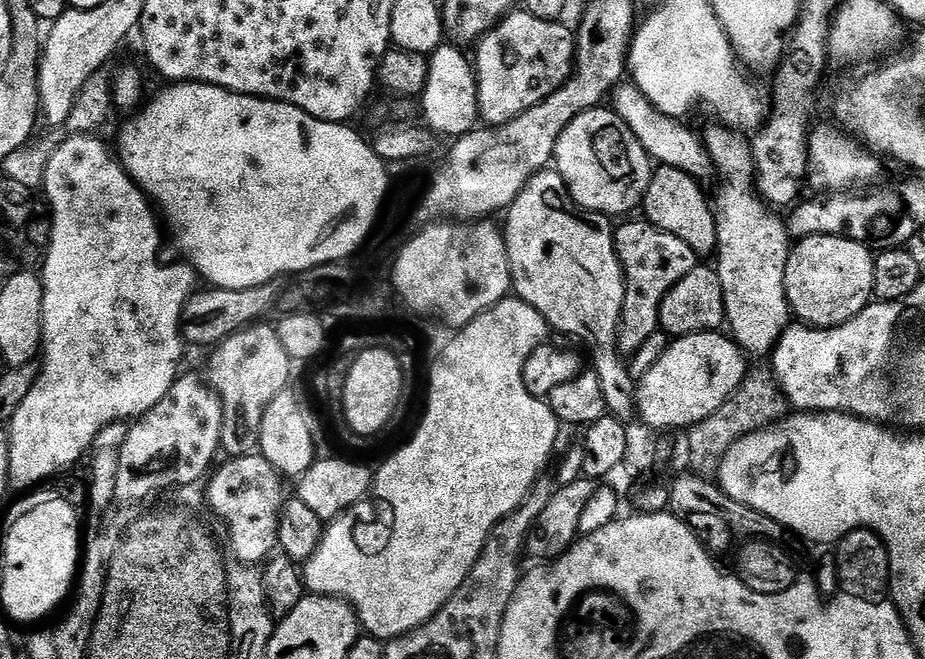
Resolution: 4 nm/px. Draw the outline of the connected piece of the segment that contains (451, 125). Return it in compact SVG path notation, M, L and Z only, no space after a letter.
M445 42L428 57L428 81L418 100L424 107L427 127L437 137L459 138L473 131L478 124L476 73L469 57L467 60L455 47L459 48L455 43Z

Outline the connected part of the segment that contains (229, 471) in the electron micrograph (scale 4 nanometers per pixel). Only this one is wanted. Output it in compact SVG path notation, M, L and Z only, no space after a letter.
M240 454L228 458L218 468L207 481L208 504L224 519L233 554L244 564L263 565L278 548L280 510L286 499L284 488L280 485L282 477L269 460L259 454Z

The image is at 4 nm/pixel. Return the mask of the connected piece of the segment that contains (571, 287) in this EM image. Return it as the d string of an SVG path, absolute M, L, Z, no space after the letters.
M554 170L540 172L514 198L506 210L508 221L502 224L504 245L508 248L508 261L512 267L512 286L515 295L526 301L548 321L549 329L565 332L581 340L592 351L591 367L602 382L602 394L608 412L617 420L627 421L636 406L636 385L629 365L624 364L618 347L620 315L624 309L624 267L616 253L614 224L600 212L585 212L573 206L562 193L562 178Z

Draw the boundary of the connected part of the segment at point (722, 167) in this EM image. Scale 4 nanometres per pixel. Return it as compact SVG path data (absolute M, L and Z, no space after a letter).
M715 127L703 133L702 139L715 171L724 179L720 193L714 198L718 230L714 267L722 282L726 328L745 357L765 359L771 357L780 335L790 324L790 309L784 294L790 237L785 221L763 208L755 196L749 173L748 176L744 173L752 168L749 141L731 129Z

